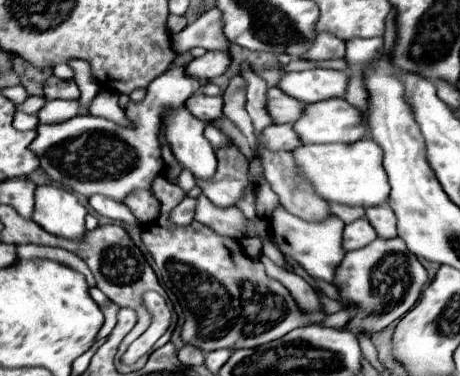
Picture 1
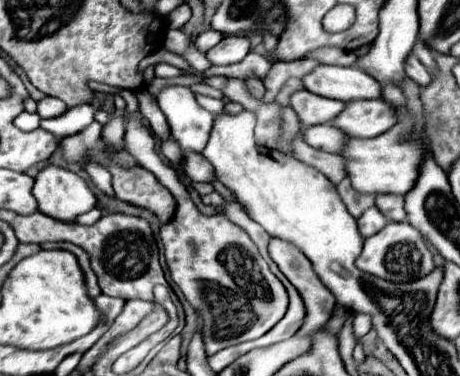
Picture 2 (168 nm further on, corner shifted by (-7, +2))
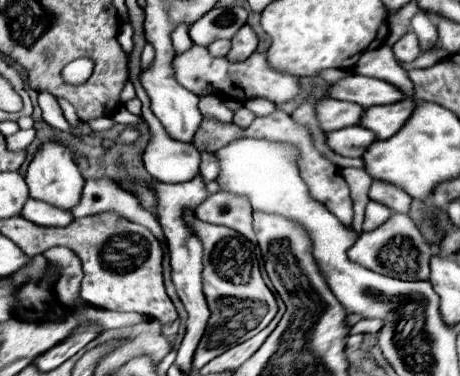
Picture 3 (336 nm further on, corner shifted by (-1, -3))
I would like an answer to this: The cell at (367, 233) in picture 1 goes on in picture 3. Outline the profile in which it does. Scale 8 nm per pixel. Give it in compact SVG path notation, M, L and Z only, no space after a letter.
M369 202L367 204L367 212L365 212L365 224L363 230L373 230L377 226L381 226L389 216L391 216L391 208L385 208L385 204L377 204L377 202Z

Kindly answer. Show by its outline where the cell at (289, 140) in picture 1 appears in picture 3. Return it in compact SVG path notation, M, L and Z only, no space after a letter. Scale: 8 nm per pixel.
M351 126L351 128L329 132L327 138L329 138L329 146L337 154L351 156L351 158L361 158L365 154L365 150L373 142L377 142L377 136L373 136L373 132L369 132L361 126Z

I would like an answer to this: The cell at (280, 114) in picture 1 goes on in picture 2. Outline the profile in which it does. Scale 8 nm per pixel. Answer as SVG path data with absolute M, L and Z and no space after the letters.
M301 89L291 95L291 107L297 113L301 125L311 127L311 125L319 125L319 123L329 123L335 115L339 115L343 111L345 103L333 101L333 99L323 99L319 95L313 95L313 93Z

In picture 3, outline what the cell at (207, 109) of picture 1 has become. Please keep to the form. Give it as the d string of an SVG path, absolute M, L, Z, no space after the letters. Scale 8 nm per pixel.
M237 108L235 110L235 118L233 118L233 122L237 124L237 126L241 126L241 128L247 128L251 122L255 120L255 114L251 112L251 110L247 110L247 108Z

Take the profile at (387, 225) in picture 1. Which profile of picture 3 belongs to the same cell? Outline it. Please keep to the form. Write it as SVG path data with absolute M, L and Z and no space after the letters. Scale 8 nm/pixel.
M373 180L369 198L389 206L393 212L409 212L411 204L411 196L403 188L397 188L395 184L383 184L381 180Z

